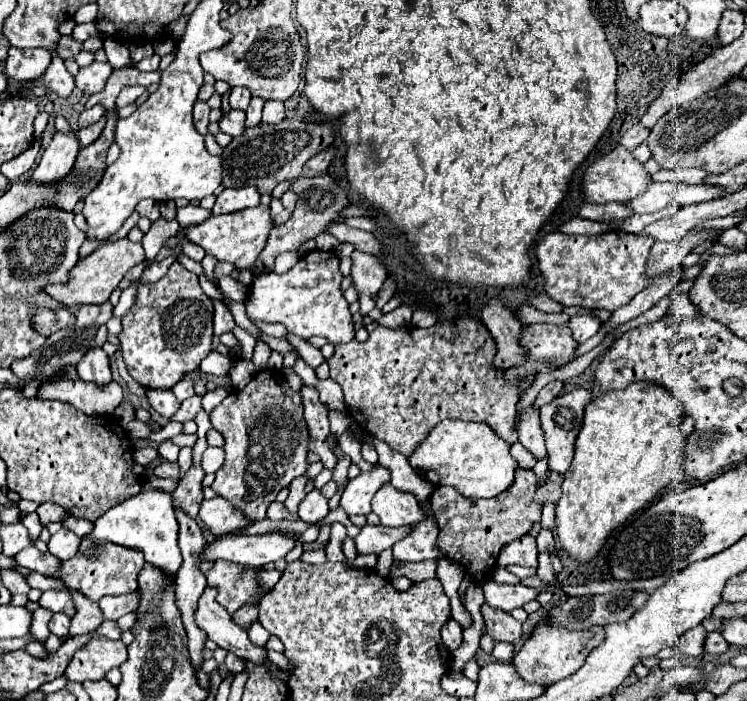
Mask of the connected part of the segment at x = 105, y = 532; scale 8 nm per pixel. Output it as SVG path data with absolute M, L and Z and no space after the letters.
M150 488L110 508L94 522L92 532L84 536L84 540L92 540L92 538L128 546L128 548L138 548L140 552L144 552L146 562L158 566L170 576L174 576L182 564L182 556L178 550L178 520L172 506L172 498L168 492L162 492L160 488Z

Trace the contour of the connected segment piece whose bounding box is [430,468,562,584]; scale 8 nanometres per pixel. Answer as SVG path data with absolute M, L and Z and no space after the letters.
M518 468L514 484L506 492L488 500L466 498L450 486L436 488L430 496L430 502L440 526L438 550L442 550L442 554L448 560L462 564L470 574L472 582L476 584L486 582L494 574L500 550L506 544L514 542L516 538L526 536L532 530L532 526L540 522L542 506L546 502L552 502L552 504L558 502L560 484L562 484L562 474L554 474L552 470L548 470L546 482L540 484L534 470Z

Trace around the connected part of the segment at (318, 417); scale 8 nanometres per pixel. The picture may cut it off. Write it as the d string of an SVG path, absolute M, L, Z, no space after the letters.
M304 386L300 394L302 394L302 404L304 404L304 420L310 430L308 450L320 456L320 460L324 462L324 468L332 470L336 464L336 456L332 454L328 446L328 436L330 436L328 408L320 402L318 392L314 388Z

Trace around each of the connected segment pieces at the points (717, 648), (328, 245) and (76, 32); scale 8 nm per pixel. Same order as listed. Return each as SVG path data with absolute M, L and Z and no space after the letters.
M710 632L706 636L706 652L712 654L712 656L720 656L720 654L726 654L730 650L728 642L722 638L720 632Z
M326 232L320 234L314 242L316 242L316 248L318 248L318 250L336 250L338 244L340 244L334 236L330 236L330 234L326 234Z
M94 22L77 24L72 32L72 37L80 42L84 42L90 37L106 38L104 34L97 30Z

